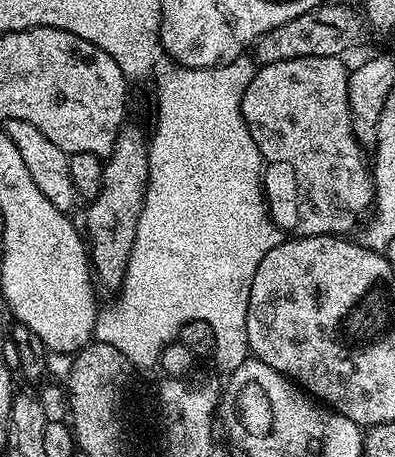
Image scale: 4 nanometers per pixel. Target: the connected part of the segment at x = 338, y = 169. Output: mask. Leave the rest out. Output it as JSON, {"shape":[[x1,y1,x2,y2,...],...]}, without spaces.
{"shape":[[337,56,334,58,295,58,294,60,282,60,278,64,260,66,255,76,250,80,250,88,242,96,242,120,246,120,246,128,258,148,261,159,272,166,288,166,288,170,293,174,292,190,284,190,281,194,271,195,270,198,270,217,281,231,287,232,292,236,303,236,309,238,315,234,335,234,339,235,344,226,344,222,352,222,356,214,360,214,364,209,371,207,374,202,374,174,364,163,366,151,360,146,351,126,351,110,348,107,347,86,349,77,349,67,344,67,345,59]]}

